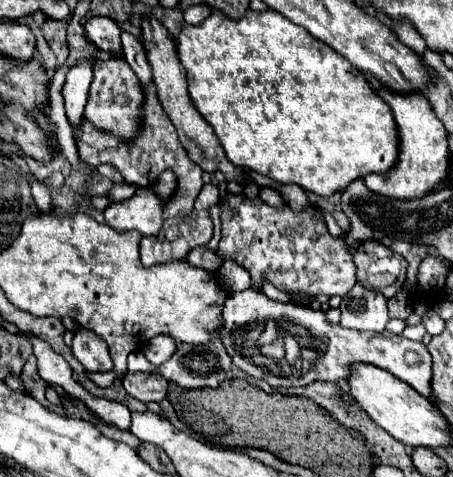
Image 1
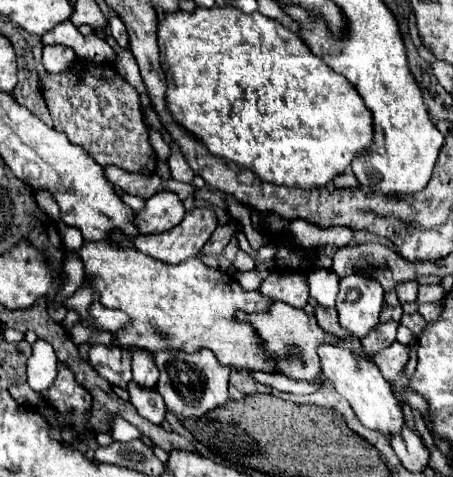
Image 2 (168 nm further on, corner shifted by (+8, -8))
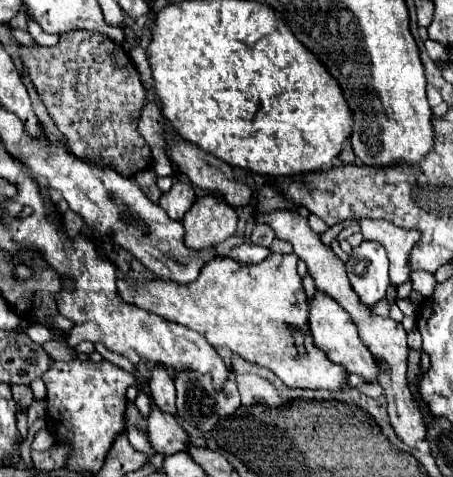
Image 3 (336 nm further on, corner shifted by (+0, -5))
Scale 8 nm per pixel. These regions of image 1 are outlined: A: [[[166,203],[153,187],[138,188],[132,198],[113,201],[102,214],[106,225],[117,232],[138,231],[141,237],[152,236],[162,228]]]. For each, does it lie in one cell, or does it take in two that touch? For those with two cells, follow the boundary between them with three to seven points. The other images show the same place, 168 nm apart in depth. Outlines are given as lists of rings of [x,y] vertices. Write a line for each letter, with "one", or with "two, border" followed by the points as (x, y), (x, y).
A: one

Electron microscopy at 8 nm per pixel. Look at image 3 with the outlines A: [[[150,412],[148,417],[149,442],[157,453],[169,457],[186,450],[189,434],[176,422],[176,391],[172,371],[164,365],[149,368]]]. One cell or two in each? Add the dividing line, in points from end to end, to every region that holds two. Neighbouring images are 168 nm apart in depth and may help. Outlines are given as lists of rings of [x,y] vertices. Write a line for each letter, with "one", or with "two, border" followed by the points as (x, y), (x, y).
A: two, border (151, 395), (152, 400), (163, 411), (170, 412), (173, 415)

